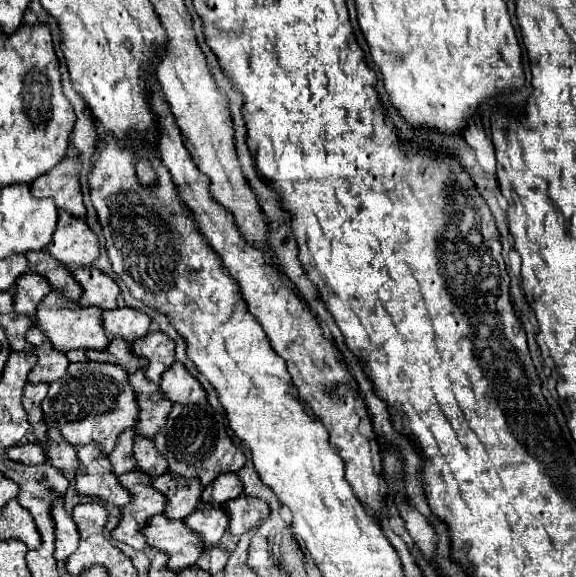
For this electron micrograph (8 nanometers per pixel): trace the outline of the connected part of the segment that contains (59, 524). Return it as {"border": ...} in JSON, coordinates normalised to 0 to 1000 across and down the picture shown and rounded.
{"border":[[[111,863],[90,870],[90,901],[94,901],[94,929],[97,929],[97,971],[115,971],[135,950],[135,919],[125,894],[111,884]]]}

